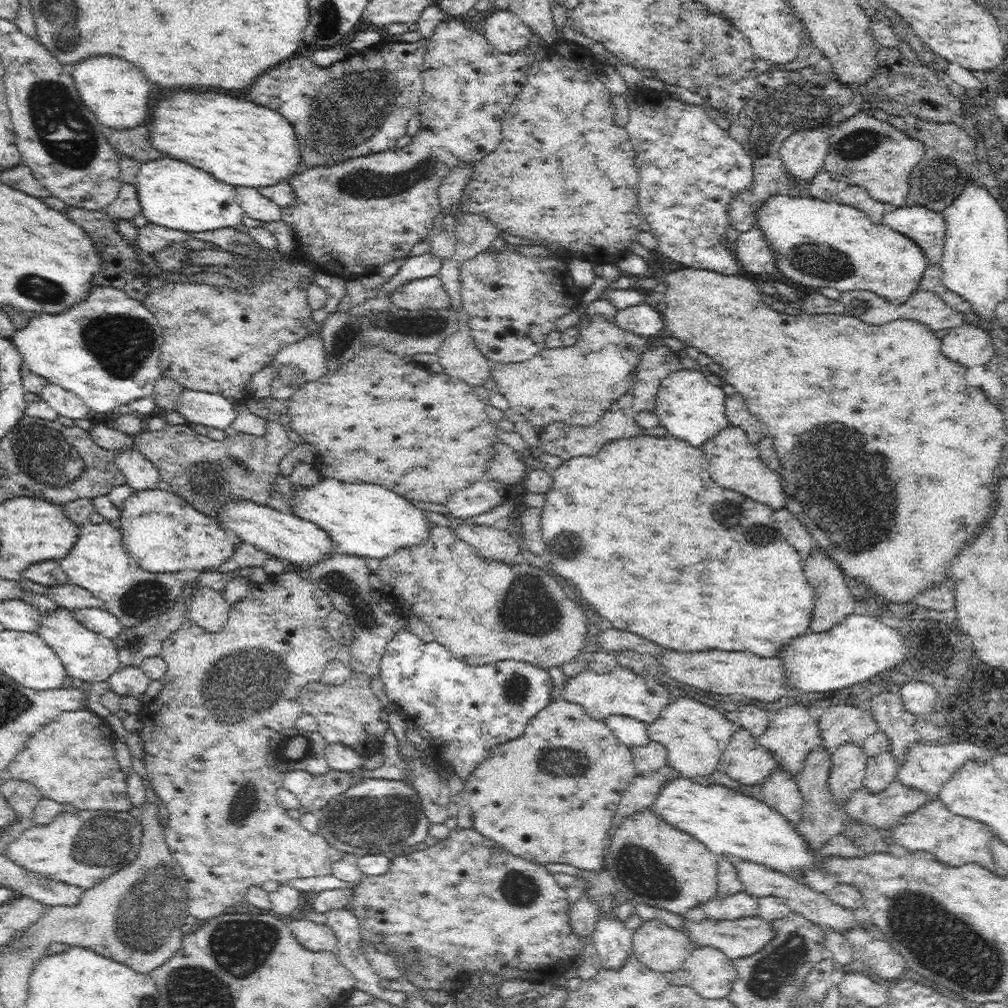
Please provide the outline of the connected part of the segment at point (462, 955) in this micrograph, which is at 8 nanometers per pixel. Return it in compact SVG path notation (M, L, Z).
M456 827L451 830L449 838L430 841L429 847L425 850L414 851L407 856L396 854L396 857L390 862L390 868L384 874L364 875L358 883L351 886L352 898L344 908L350 909L358 917L361 946L366 943L376 943L380 944L381 949L392 952L398 964L403 964L403 966L410 969L403 971L405 972L405 980L410 980L412 984L420 989L439 991L443 988L443 982L448 981L461 983L463 988L468 990L469 972L475 970L481 972L481 975L484 972L491 972L496 979L502 976L506 982L510 982L510 980L540 980L540 978L546 978L548 974L564 970L572 958L583 954L583 948L586 945L586 942L580 941L580 937L574 933L574 929L568 922L570 904L566 892L554 881L552 873L548 872L543 864L526 860L524 857L514 856L504 849L502 845L482 836L473 829Z

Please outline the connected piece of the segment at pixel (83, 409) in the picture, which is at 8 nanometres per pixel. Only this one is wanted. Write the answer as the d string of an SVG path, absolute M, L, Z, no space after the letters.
M48 383L39 394L60 416L72 420L80 420L89 413L89 408L80 400L80 397L61 386Z

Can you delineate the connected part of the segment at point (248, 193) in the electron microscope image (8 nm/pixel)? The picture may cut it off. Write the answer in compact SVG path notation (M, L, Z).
M236 188L236 199L243 209L244 215L262 222L282 220L282 208L272 200L265 198L254 188Z

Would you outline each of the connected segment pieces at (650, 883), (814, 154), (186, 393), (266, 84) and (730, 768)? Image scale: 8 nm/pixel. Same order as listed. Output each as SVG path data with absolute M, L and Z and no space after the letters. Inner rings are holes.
M645 807L628 815L612 836L605 868L613 878L617 892L625 898L683 915L690 908L700 907L718 897L718 857L700 840L677 830Z
M831 126L800 128L790 134L780 147L779 155L787 172L803 189L820 170L823 170L832 129Z
M182 389L175 410L188 423L204 424L224 430L236 418L234 402L218 393Z
M427 39L416 42L381 40L362 52L349 54L329 67L312 63L311 57L292 58L276 70L262 74L248 90L248 98L268 106L292 122L298 138L298 148L304 166L334 166L348 158L368 156L382 150L395 150L396 140L406 134L408 121L418 111L423 93L422 66L426 56Z
M739 727L732 734L720 762L725 770L740 784L758 784L764 777L778 767L779 759L768 748L762 748L757 737Z

